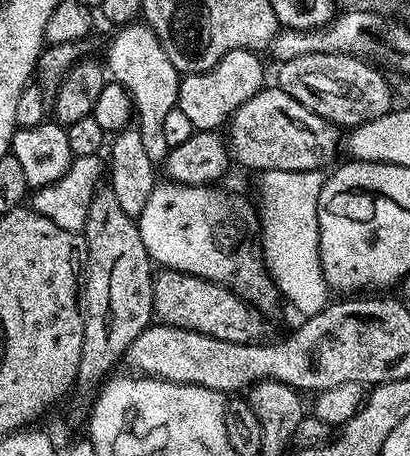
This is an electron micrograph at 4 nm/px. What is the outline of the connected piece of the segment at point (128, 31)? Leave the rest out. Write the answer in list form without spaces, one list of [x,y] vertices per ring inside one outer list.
[[[129,24],[115,31],[112,43],[108,46],[106,70],[111,81],[116,82],[132,99],[134,122],[142,136],[146,156],[154,164],[165,161],[166,147],[162,136],[162,124],[171,110],[177,109],[182,75],[170,64],[166,52],[162,52],[160,41],[154,32],[144,24]]]

